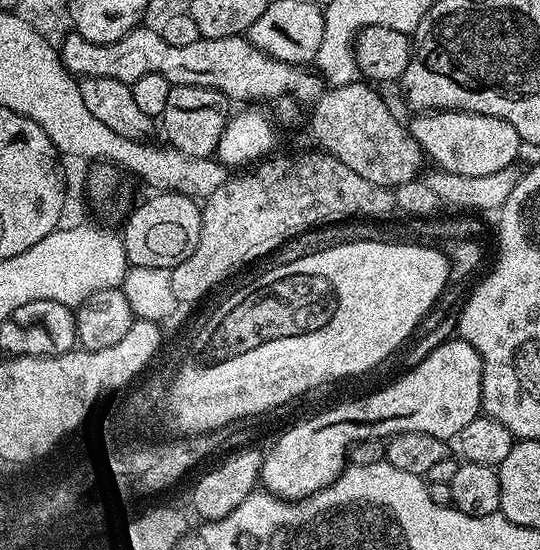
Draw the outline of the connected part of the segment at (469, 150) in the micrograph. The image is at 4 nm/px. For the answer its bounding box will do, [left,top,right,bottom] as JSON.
[410,109,520,175]

